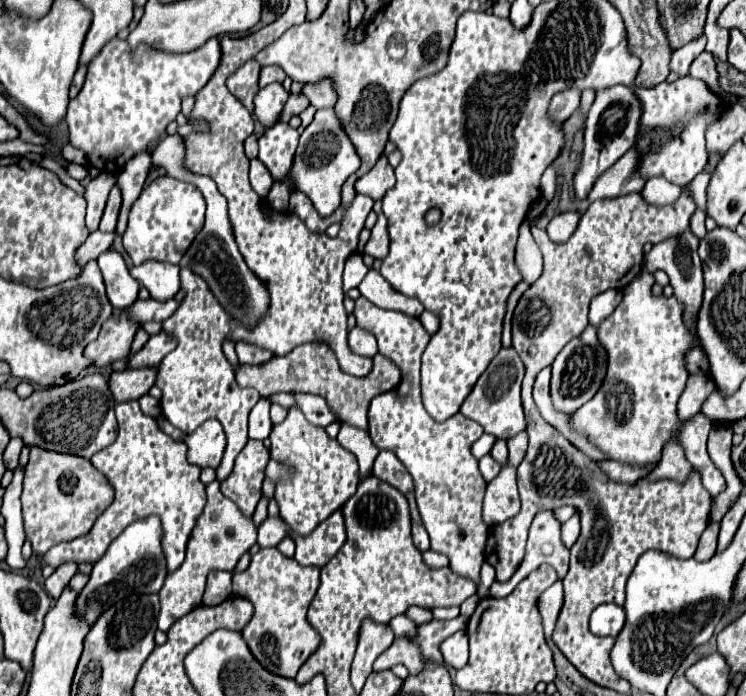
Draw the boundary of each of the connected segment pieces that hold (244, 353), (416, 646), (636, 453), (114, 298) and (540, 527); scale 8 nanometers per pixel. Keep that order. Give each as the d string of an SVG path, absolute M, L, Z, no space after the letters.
M237 342L237 356L241 364L265 364L273 354L251 342Z
M457 616L453 620L431 620L427 624L421 624L417 628L415 640L397 638L387 648L387 652L383 652L375 660L373 670L381 672L381 670L389 670L395 664L403 664L409 670L409 674L419 674L423 670L425 660L441 662L441 652L439 652L441 640L465 628L467 628L465 616Z
M643 270L639 276L635 276L625 288L623 288L623 300L621 304L615 308L615 312L599 326L599 340L603 346L607 346L609 352L609 368L607 368L607 376L603 382L603 388L599 388L597 396L583 404L571 420L571 426L577 432L583 432L589 442L597 448L601 448L609 460L619 460L625 464L637 464L637 466L645 466L645 464L657 464L661 460L661 450L663 444L679 430L681 436L681 444L685 448L685 456L691 462L693 468L699 468L701 478L703 478L703 486L709 490L711 496L717 496L719 492L723 492L725 488L725 480L723 474L715 468L715 464L711 462L709 454L707 454L707 430L711 428L707 424L707 420L703 420L703 416L693 416L689 424L679 426L677 422L677 400L685 390L685 382L687 382L687 368L685 368L685 354L691 350L691 346L695 346L695 342L701 342L697 336L691 334L691 330L687 328L683 314L685 314L685 306L675 300L675 296L665 298L665 296L653 296L651 288L655 284L655 278L651 272Z
M109 250L97 258L103 282L107 288L107 298L113 308L127 308L137 300L139 282L129 274L129 268L123 256L115 250Z
M551 510L539 512L531 524L529 540L527 540L527 554L521 566L517 568L517 572L513 574L509 582L493 584L491 596L505 598L529 572L539 568L539 564L553 564L559 578L563 578L569 568L569 550L563 548L563 542L559 540L559 532L561 532L561 524L555 520L553 512Z

